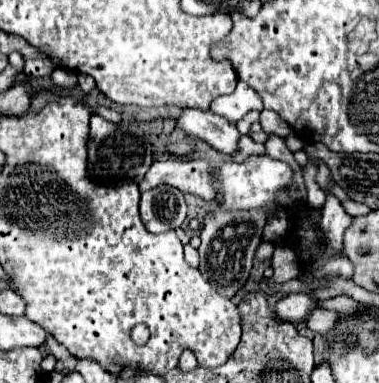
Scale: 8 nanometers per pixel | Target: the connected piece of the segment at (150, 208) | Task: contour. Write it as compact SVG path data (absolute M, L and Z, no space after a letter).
M159 185L151 191L141 193L141 221L147 231L163 233L179 229L185 221L187 205L183 193L169 185Z

